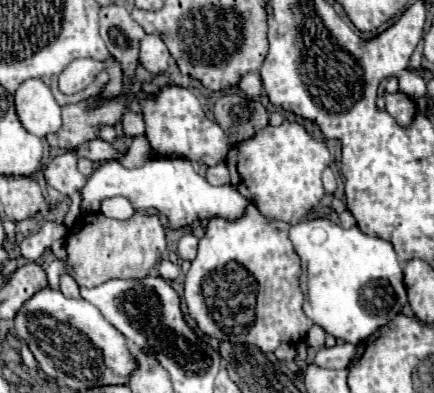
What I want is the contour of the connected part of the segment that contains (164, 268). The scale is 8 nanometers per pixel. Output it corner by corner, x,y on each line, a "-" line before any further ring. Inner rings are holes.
170,260
160,262
160,276
164,276
166,280
176,280
178,274
180,274
180,264
172,264

